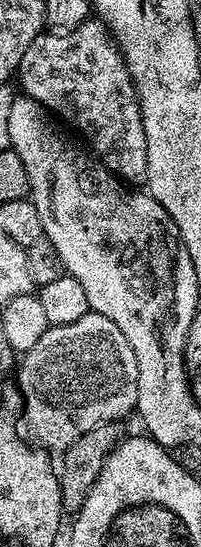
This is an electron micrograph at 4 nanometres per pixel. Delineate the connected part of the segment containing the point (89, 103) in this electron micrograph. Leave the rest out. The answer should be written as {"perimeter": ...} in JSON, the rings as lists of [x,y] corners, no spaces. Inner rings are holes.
{"perimeter":[[[88,19],[71,33],[47,32],[38,36],[28,47],[28,51],[24,51],[20,66],[21,77],[21,92],[49,112],[51,109],[54,113],[63,113],[64,116],[71,117],[75,127],[86,136],[87,143],[94,148],[93,156],[109,169],[111,174],[118,176],[119,173],[126,181],[141,182],[145,178],[148,151],[142,122],[142,104],[138,101],[134,82],[130,80],[130,72],[126,69],[122,51],[115,45],[110,30],[101,20]]]}

